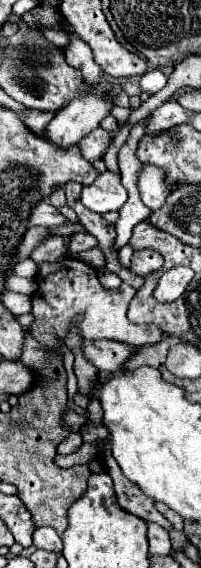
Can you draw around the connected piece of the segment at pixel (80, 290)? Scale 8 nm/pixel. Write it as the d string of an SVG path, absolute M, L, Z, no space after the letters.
M73 258L73 264L69 260L61 264L39 264L37 272L37 292L33 294L33 310L35 322L31 324L29 332L39 338L39 342L45 348L57 350L59 338L63 340L67 334L67 328L71 326L71 318L75 314L83 316L83 322L79 324L81 336L85 340L117 340L131 346L143 346L153 344L163 338L163 330L155 324L133 324L127 318L129 302L133 300L133 286L121 282L115 290L105 290L97 278L97 270L93 266L83 264L81 260Z

